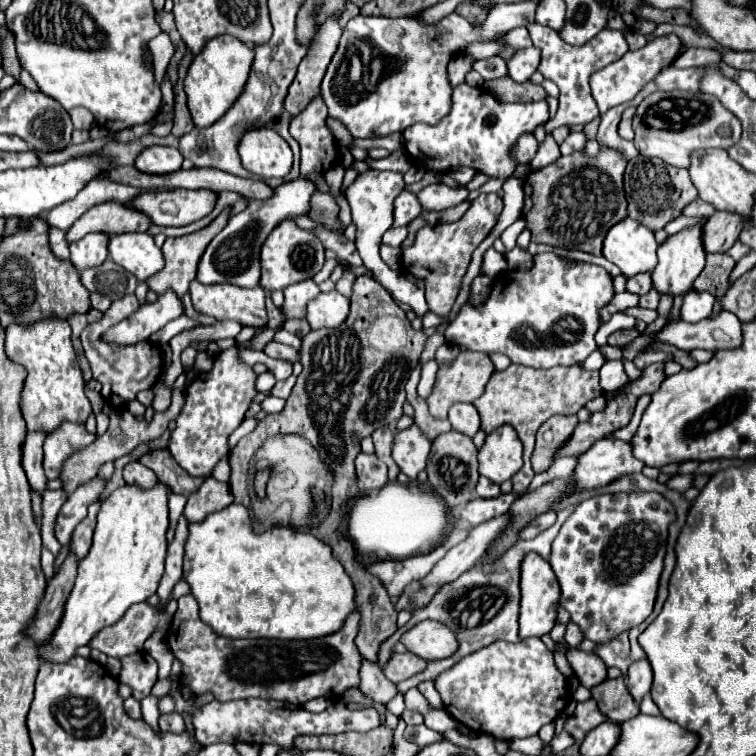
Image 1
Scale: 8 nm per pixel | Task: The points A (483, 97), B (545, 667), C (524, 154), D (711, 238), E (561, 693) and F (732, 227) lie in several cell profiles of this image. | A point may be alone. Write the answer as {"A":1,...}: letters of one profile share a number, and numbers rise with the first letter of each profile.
{"A":1,"B":2,"C":3,"D":4,"E":2,"F":4}

